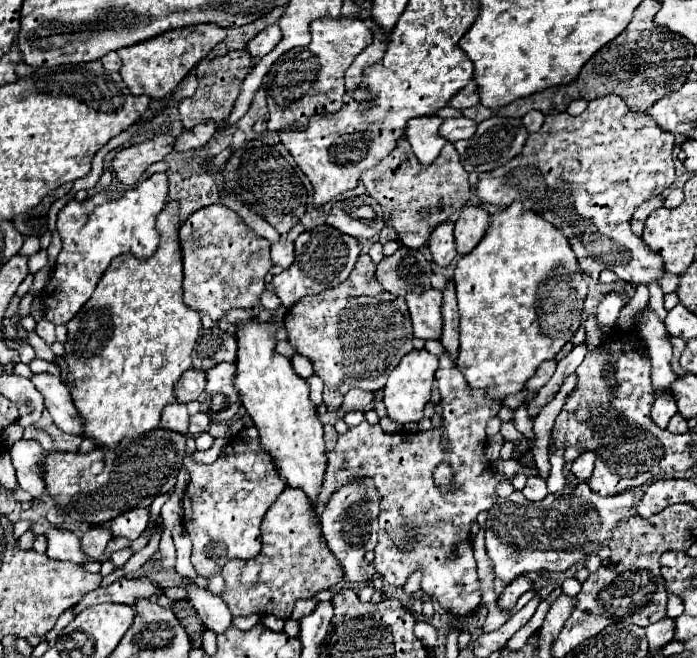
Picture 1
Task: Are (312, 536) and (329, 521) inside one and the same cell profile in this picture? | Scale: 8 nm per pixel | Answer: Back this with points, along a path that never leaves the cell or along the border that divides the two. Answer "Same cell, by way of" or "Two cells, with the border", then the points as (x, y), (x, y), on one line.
Two cells, with the border (317, 519), (320, 522), (323, 542), (326, 542), (327, 550), (330, 550), (330, 553), (338, 560), (345, 576)

